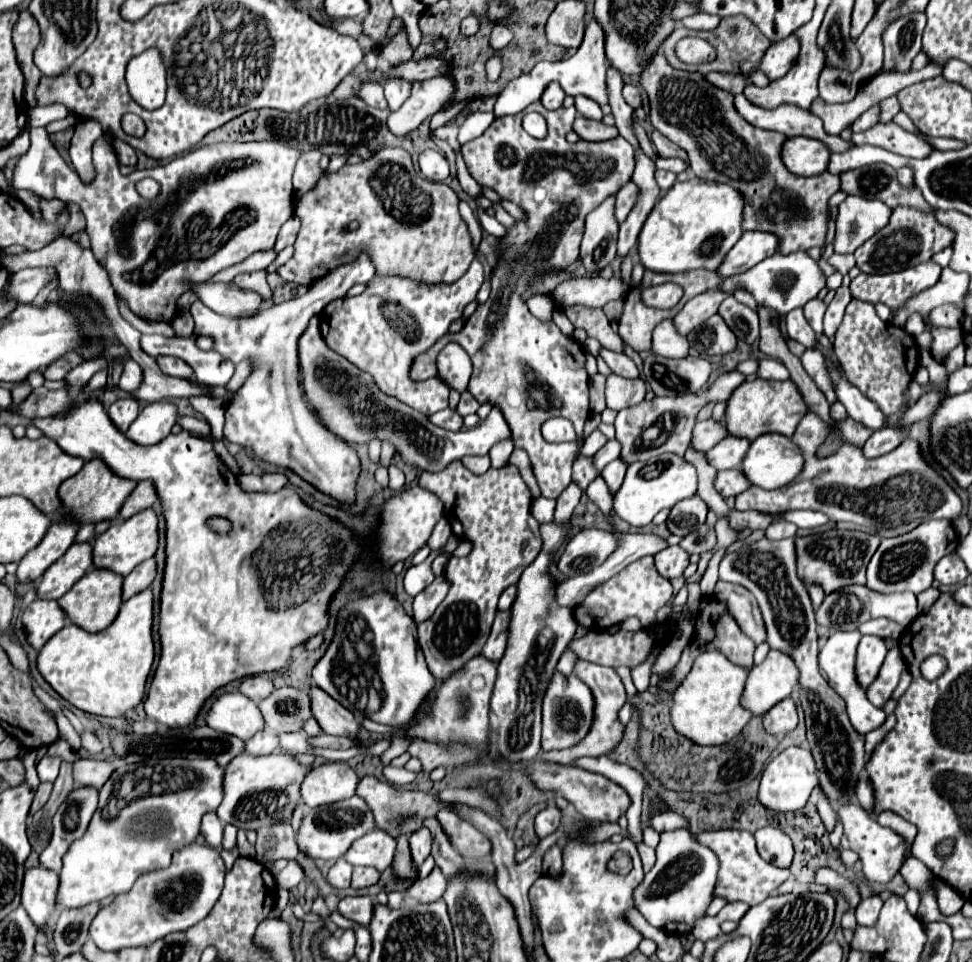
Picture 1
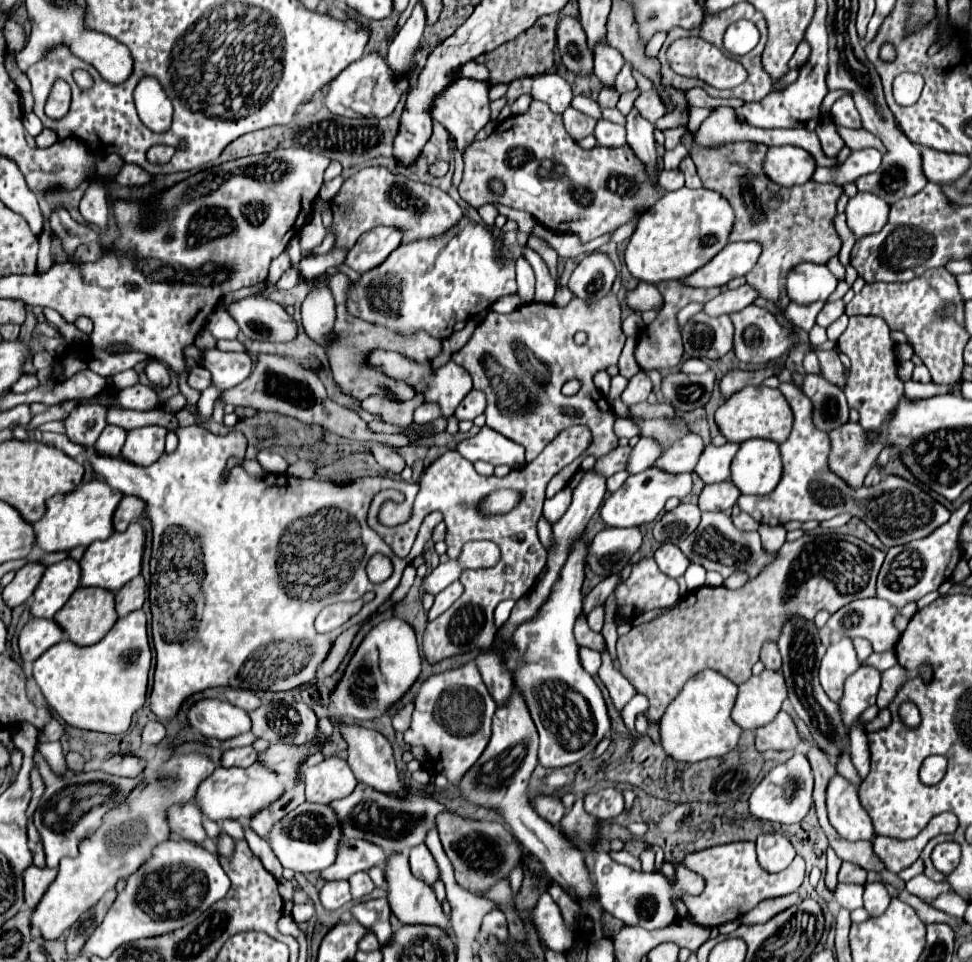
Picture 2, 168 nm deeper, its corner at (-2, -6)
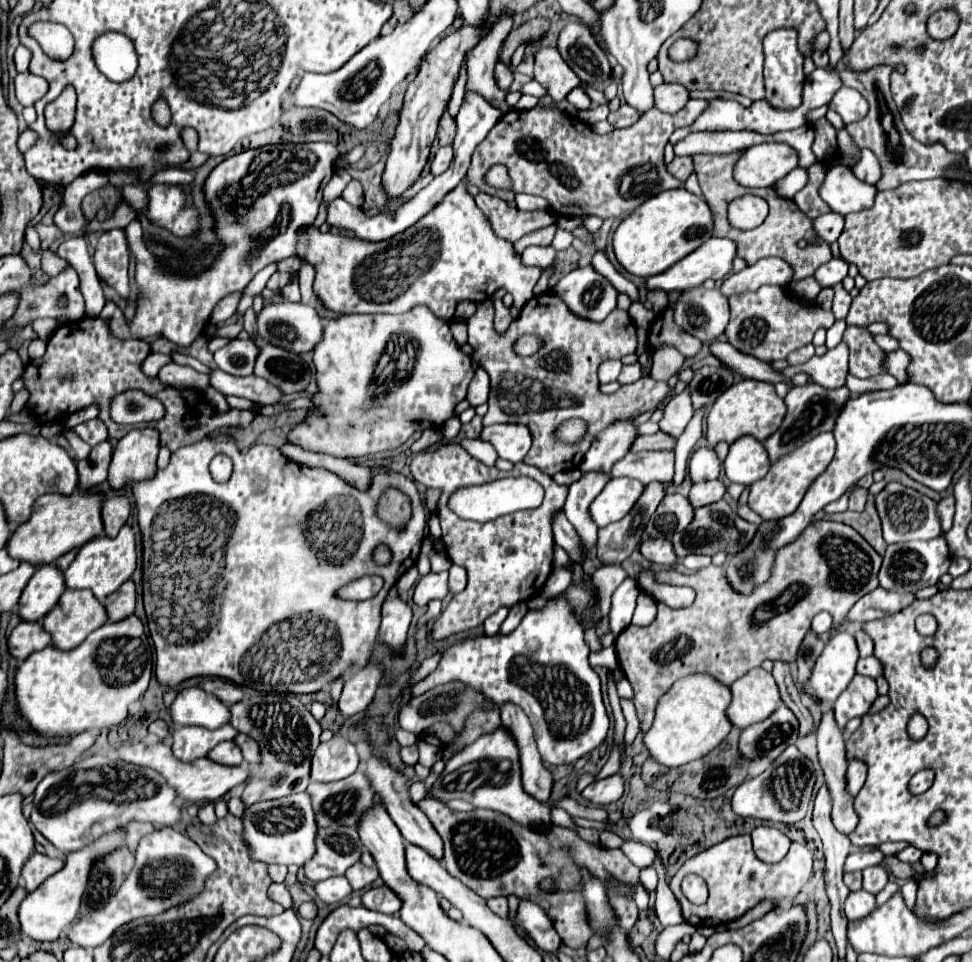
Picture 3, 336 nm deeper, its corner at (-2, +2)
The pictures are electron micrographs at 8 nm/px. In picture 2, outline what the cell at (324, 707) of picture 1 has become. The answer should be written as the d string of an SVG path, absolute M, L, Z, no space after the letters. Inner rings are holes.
M341 721L341 723L335 723L335 725L337 725L337 729L341 731L341 737L347 743L347 753L349 753L347 763L349 763L353 775L357 777L357 781L371 785L377 791L385 791L385 793L403 797L405 787L399 783L399 777L397 777L391 743L379 731L371 731L371 729L365 729L361 725L355 725L355 723L343 723Z

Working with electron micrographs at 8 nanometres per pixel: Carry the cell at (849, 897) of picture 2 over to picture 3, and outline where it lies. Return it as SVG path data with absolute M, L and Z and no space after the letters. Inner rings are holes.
M865 889L851 893L845 903L845 913L847 913L849 921L859 921L859 919L871 915L875 909L877 909L875 895L867 893Z

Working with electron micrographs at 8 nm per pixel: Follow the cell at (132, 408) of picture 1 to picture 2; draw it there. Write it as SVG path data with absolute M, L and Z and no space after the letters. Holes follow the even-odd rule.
M107 425L103 429L103 433L99 435L99 439L95 443L95 449L103 455L119 455L121 447L125 443L125 435L127 435L127 431L123 427Z

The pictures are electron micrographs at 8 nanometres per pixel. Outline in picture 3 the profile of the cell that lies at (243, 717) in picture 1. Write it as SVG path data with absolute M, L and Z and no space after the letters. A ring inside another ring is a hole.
M199 687L181 689L171 703L169 713L175 725L201 725L217 729L223 723L229 723L229 707Z

